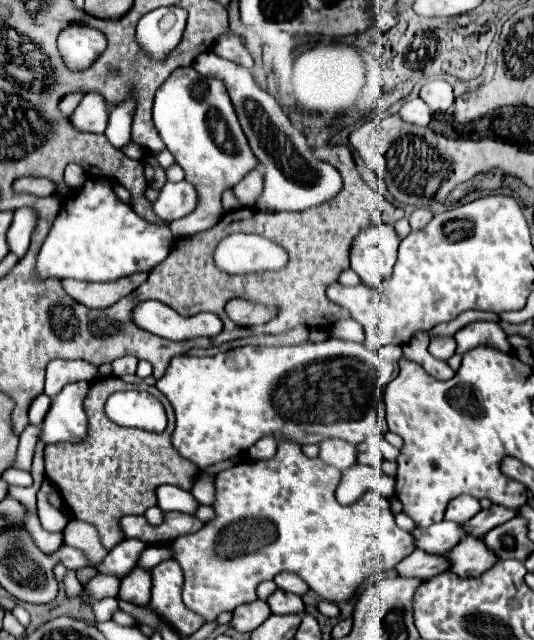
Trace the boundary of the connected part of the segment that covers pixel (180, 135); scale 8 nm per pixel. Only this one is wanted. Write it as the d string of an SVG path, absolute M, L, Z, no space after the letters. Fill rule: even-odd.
M193 66L177 68L157 90L155 94L155 106L153 106L153 122L169 148L169 152L175 156L175 162L185 170L185 180L191 182L197 188L199 194L199 206L197 212L189 214L179 220L169 223L169 229L174 237L183 238L183 236L194 235L201 231L212 228L225 214L221 206L221 194L227 188L233 188L245 172L253 170L257 166L257 158L251 152L247 138L239 126L239 120L235 116L233 104L225 92L225 86L217 78L205 78L201 76Z

